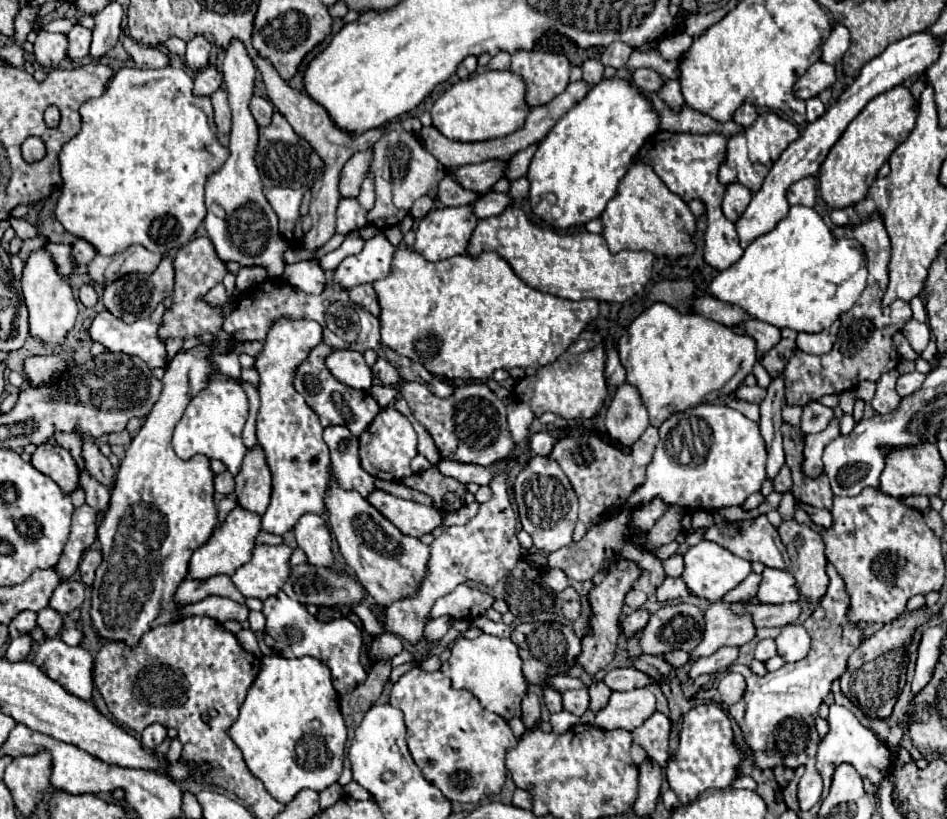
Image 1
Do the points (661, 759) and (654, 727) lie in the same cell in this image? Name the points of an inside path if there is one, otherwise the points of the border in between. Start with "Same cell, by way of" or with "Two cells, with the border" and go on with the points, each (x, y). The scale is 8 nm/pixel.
Same cell, by way of (658, 743)

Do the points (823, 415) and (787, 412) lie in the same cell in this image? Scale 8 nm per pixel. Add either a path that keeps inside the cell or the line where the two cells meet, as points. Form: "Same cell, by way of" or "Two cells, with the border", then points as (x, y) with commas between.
Two cells, with the border (799, 426), (803, 406)

